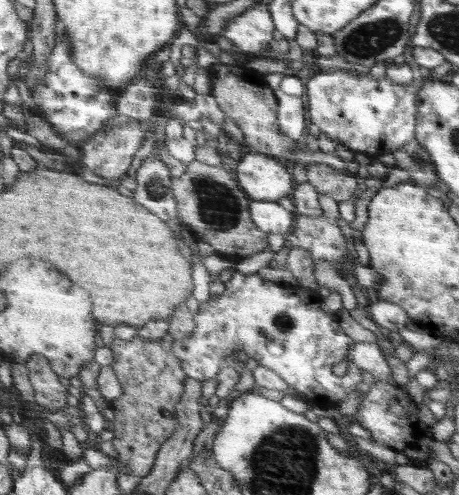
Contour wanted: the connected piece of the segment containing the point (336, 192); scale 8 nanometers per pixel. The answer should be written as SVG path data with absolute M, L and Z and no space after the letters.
M306 163L306 176L308 182L314 186L318 195L326 195L339 203L350 200L350 196L356 190L356 178L354 175L342 174L340 170L326 164Z

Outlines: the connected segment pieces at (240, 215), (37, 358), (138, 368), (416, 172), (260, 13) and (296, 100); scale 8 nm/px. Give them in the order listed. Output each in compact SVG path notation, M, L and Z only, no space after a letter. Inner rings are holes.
M202 161L187 163L186 174L173 178L174 193L179 202L179 220L189 226L197 242L209 242L218 248L219 254L240 254L244 258L259 254L268 246L266 232L253 223L248 212L248 198L240 188L240 180L222 165L210 165Z
M43 354L34 355L27 367L31 382L37 391L37 402L45 403L52 411L62 411L68 406L68 388L62 384L60 375L54 370L51 362Z
M168 333L157 341L140 336L132 340L117 337L112 346L116 357L113 367L124 388L124 395L112 404L117 417L116 437L112 441L119 455L116 460L126 466L130 475L147 477L157 466L162 448L181 427L177 406L185 396L190 376L174 352L176 341L177 338ZM166 411L170 411L173 418L166 418Z
M416 139L402 146L400 150L393 152L396 160L396 165L404 170L407 170L410 179L424 188L431 188L438 182L437 174L434 168L434 163Z
M257 3L234 17L221 35L235 44L242 53L255 54L274 44L274 32L278 32L274 17L267 4Z
M277 89L274 92L278 98L278 127L287 137L297 141L302 139L302 132L306 126L304 119L304 102L301 97L284 94Z

